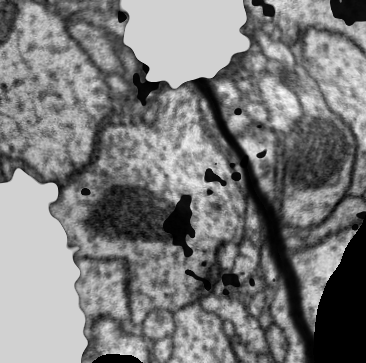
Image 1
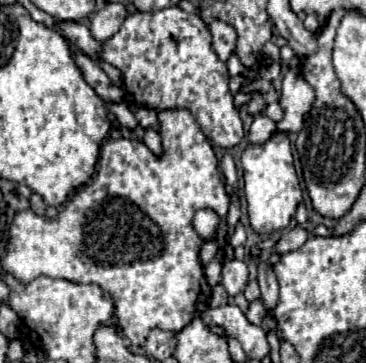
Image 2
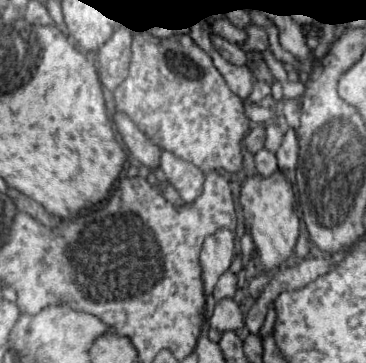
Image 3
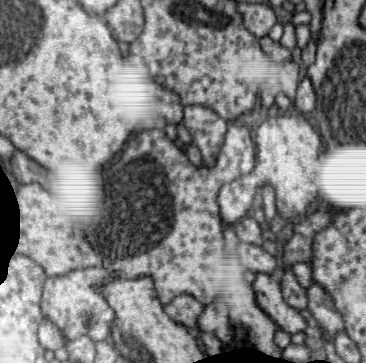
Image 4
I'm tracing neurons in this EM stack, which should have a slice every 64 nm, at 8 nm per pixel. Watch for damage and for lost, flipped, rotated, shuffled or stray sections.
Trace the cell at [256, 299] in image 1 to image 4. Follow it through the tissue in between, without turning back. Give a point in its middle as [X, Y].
[295, 295]

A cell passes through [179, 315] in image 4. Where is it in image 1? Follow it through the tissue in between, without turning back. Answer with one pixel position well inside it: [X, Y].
[159, 324]

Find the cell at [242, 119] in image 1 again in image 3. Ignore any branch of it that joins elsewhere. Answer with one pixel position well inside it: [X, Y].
[266, 162]

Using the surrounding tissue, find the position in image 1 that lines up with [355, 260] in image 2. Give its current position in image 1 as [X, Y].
[316, 272]

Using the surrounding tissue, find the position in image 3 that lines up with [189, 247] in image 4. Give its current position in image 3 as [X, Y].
[171, 301]

